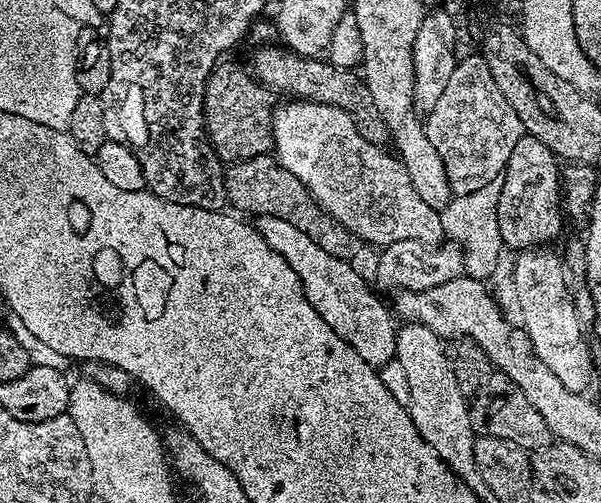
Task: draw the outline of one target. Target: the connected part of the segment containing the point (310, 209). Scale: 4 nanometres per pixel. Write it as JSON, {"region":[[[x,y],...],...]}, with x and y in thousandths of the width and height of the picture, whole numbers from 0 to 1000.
{"region":[[[454,308],[413,314],[381,328],[373,342],[373,370],[378,400],[384,408],[391,406],[398,423],[423,421],[428,431],[468,433],[473,441],[493,449],[493,457],[512,465],[512,473],[519,473],[519,481],[526,481],[532,497],[559,513],[587,519],[589,507],[606,493],[602,475],[586,457],[579,457],[572,441],[559,441],[559,433],[546,425],[546,417],[529,408],[526,394],[506,370],[506,362],[499,362],[499,354],[486,346],[486,338],[473,338],[473,330],[463,324]]]}

